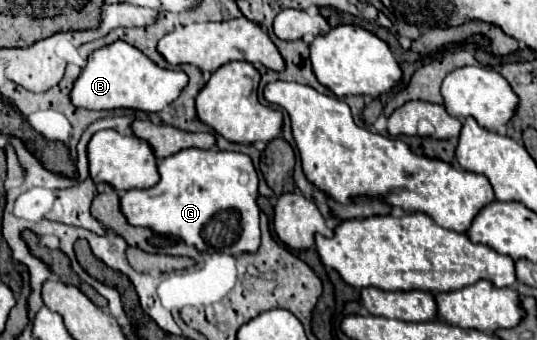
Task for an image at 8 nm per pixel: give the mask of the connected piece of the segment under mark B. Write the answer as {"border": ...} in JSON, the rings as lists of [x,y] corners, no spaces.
{"border":[[[117,40],[109,46],[95,50],[87,58],[87,66],[73,84],[71,102],[77,108],[87,108],[87,110],[131,108],[143,112],[159,112],[181,94],[187,82],[189,78],[183,70],[159,68],[151,58],[141,54],[141,50],[129,46],[125,40]]]}

